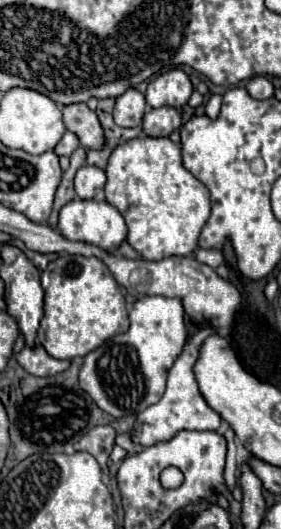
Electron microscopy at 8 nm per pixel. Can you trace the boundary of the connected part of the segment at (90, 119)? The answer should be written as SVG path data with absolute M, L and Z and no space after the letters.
M73 103L63 107L65 127L75 133L85 149L103 147L103 127L95 111L91 111L85 103Z

